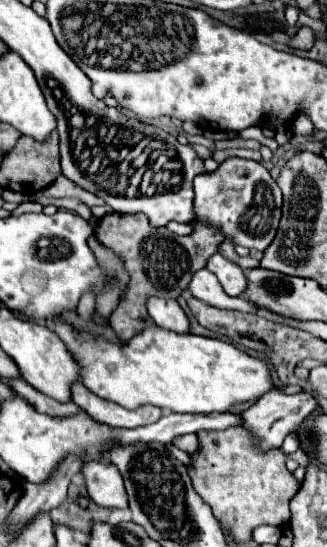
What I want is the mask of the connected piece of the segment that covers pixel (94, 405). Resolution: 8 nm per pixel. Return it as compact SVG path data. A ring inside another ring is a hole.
M74 383L70 387L70 391L72 391L72 401L84 413L88 413L88 417L92 417L96 423L104 423L108 427L134 429L140 425L154 423L162 417L162 409L158 409L154 405L144 405L144 407L130 411L130 409L124 409L124 407L112 403L112 401L100 399L92 391L88 391L82 383Z

